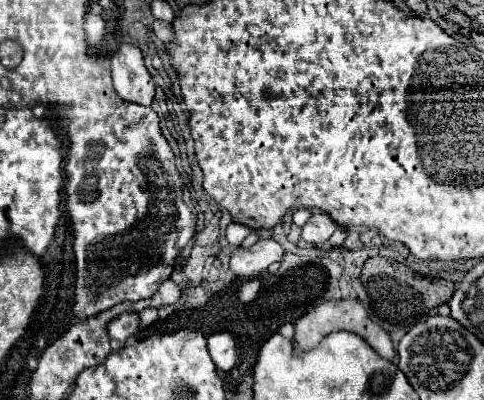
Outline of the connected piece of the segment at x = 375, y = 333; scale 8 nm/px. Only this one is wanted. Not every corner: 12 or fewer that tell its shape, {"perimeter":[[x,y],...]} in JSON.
{"perimeter":[[357,299],[325,301],[295,323],[297,351],[333,331],[361,335],[395,361],[391,337]]}

